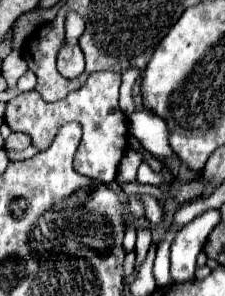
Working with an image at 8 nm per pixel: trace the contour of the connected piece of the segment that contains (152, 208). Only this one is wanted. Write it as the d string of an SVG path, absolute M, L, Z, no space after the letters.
M140 194L144 206L146 206L146 218L152 222L152 224L158 224L162 220L162 208L160 204L156 202L156 198L152 198L150 194Z

